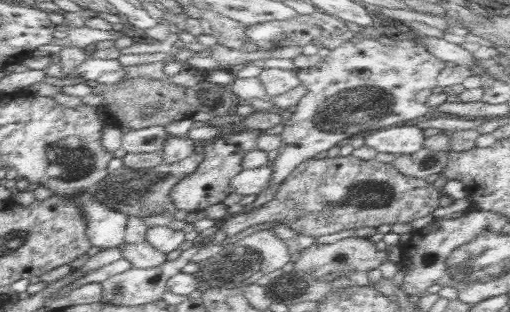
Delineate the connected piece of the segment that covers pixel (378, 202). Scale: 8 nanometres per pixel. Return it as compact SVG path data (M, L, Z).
M352 154L323 159L312 157L290 172L272 201L249 213L220 222L218 227L228 238L232 238L245 229L249 232L256 229L260 223L276 221L298 235L319 238L364 227L411 223L440 208L442 194L441 189L426 180L402 175L392 162L386 164L375 159L362 160Z

